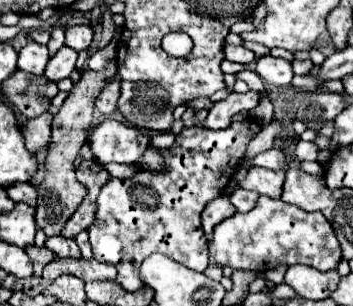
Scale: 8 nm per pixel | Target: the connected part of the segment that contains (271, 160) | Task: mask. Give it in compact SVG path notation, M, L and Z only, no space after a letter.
M269 149L249 161L253 167L265 167L265 169L283 169L285 167L285 155L281 149Z

